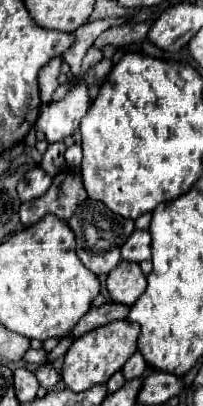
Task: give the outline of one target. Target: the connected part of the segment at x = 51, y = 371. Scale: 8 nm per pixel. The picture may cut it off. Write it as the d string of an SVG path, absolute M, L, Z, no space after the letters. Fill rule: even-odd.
M45 364L45 366L39 366L37 372L35 372L39 384L45 388L45 390L51 390L55 388L55 384L59 382L59 372L53 364Z

